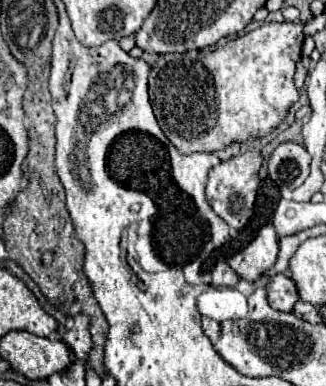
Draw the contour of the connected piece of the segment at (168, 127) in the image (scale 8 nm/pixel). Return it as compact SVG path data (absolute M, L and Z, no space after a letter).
M306 21L290 23L264 23L262 27L238 35L216 49L196 49L186 53L160 55L152 65L148 85L150 103L156 121L170 143L184 155L190 153L214 153L226 149L232 143L248 143L256 137L270 135L288 115L290 107L298 101L298 89L294 87L294 69L300 59Z

